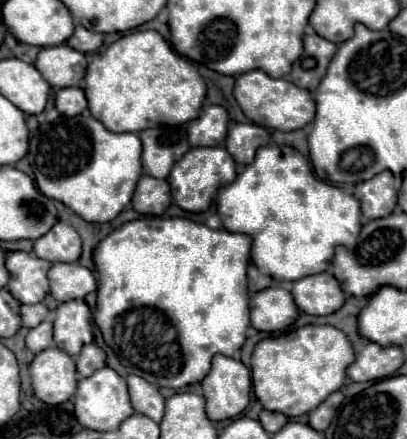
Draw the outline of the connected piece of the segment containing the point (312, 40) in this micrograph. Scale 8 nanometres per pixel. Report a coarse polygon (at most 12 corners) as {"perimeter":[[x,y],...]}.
{"perimeter":[[304,36],[304,54],[288,80],[314,92],[336,54],[336,44]]}

